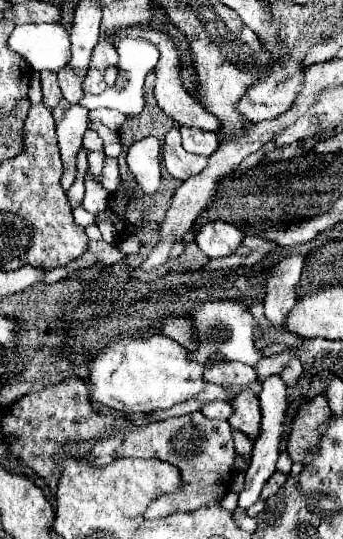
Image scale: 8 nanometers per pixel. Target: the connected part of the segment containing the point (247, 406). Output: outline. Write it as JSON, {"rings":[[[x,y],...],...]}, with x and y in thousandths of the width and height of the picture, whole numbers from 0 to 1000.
{"rings":[[[708,722],[673,748],[679,770],[662,777],[679,796],[708,800],[720,811],[749,811],[761,800],[761,759],[755,740],[732,722]]]}

